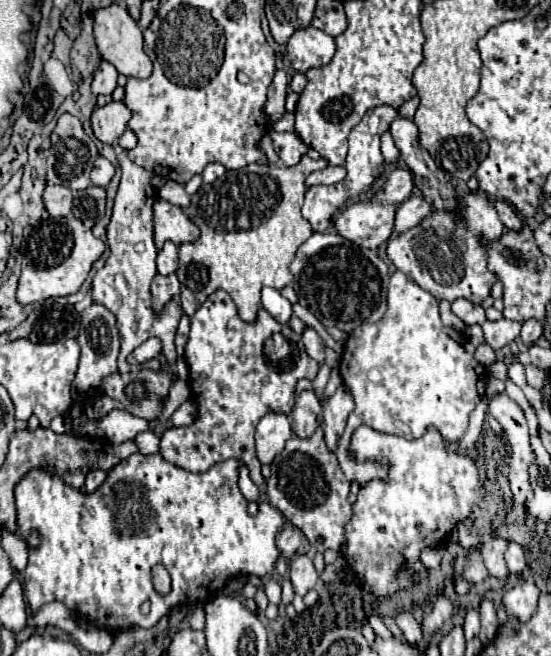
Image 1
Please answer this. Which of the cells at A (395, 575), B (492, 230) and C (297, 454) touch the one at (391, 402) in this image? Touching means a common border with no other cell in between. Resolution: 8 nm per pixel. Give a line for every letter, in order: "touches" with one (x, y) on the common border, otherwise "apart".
A: touches (387, 433)
B: touches (417, 284)
C: touches (341, 469)

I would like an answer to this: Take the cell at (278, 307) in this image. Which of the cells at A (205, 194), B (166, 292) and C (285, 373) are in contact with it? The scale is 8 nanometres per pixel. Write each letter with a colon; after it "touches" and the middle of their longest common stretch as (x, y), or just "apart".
A: touches (262, 289)
B: apart
C: touches (273, 316)

